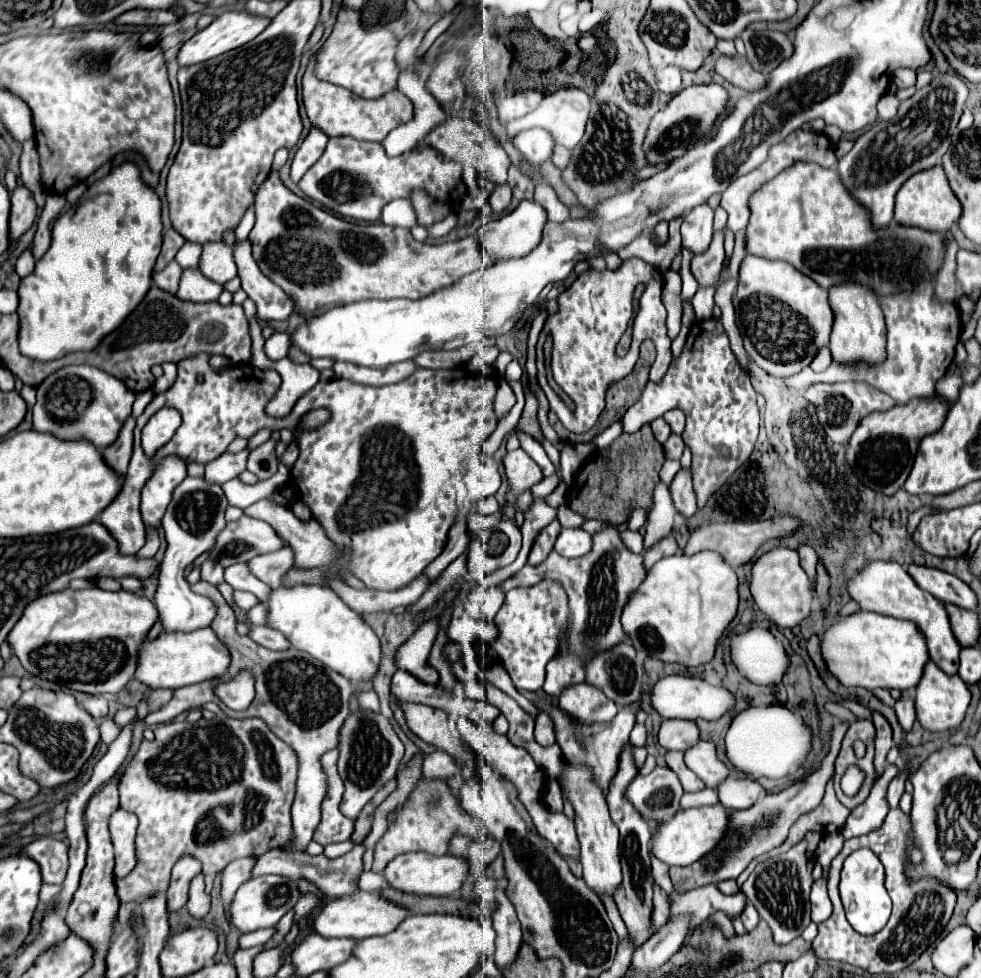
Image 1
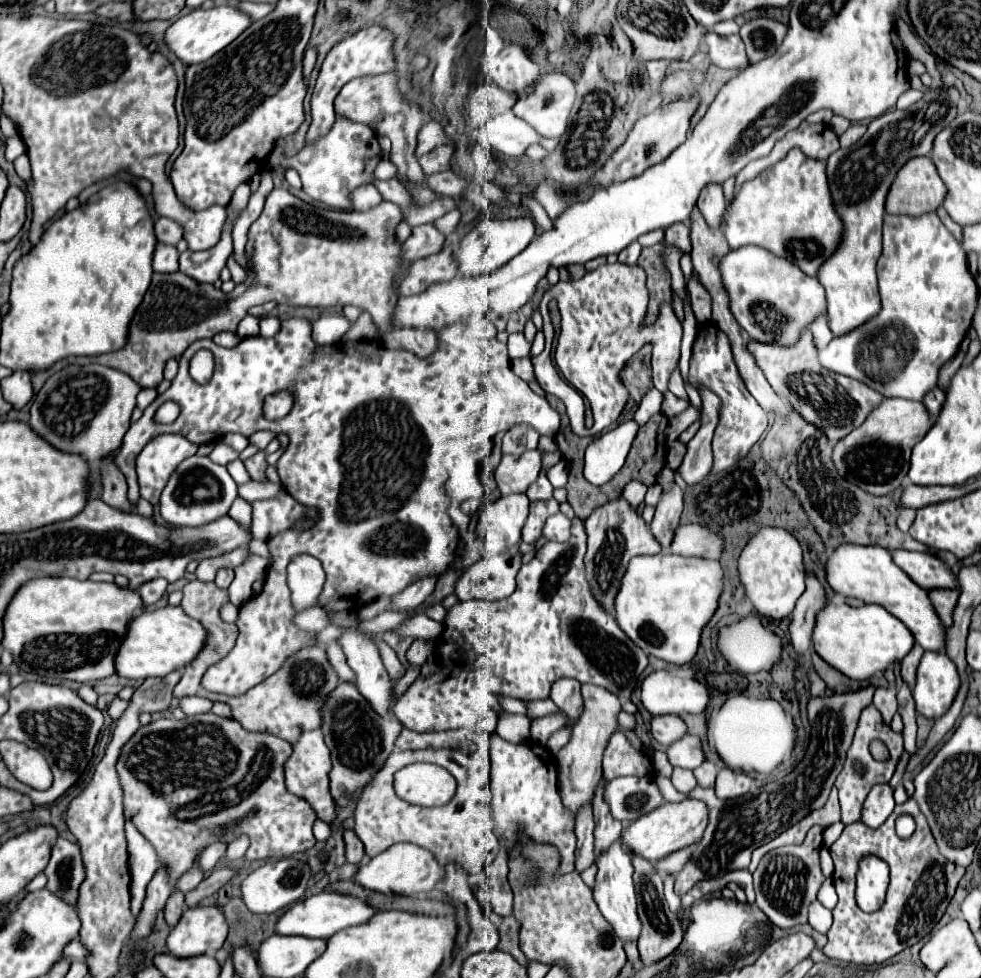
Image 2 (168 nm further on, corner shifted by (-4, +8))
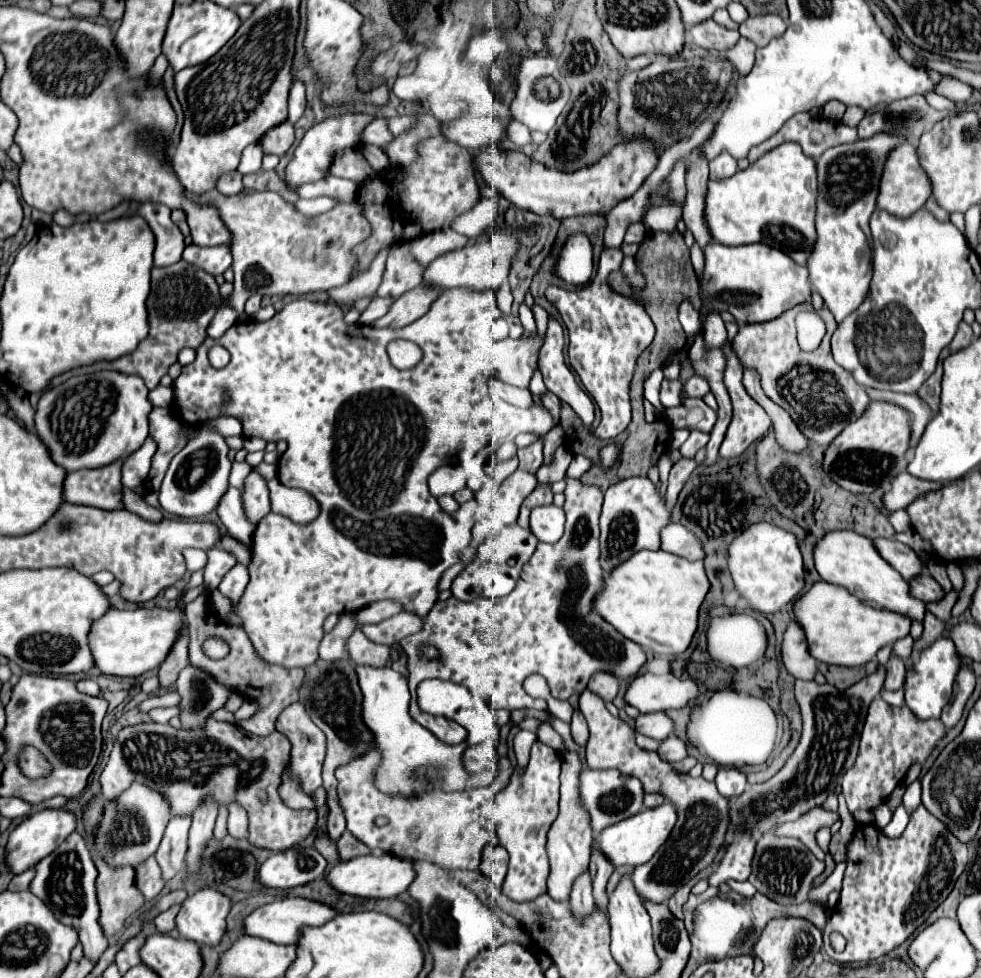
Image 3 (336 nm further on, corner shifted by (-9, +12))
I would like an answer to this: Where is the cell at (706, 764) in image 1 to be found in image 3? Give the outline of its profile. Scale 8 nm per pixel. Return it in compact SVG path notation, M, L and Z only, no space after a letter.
M670 735L668 739L664 739L664 741L660 743L658 755L660 755L664 761L668 761L668 763L682 761L682 759L686 759L686 755L688 755L688 751L686 751L686 743L684 743L680 737Z

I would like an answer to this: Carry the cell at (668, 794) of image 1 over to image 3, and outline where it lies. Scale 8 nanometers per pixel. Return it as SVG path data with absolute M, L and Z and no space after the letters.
M586 769L584 775L580 777L580 791L584 799L584 807L592 815L592 829L594 833L600 833L604 827L610 827L614 823L620 823L640 811L644 811L644 787L636 777L624 775L616 769L608 771L594 771Z

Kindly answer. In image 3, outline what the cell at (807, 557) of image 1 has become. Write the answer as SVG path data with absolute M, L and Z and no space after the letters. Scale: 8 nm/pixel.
M792 619L782 641L782 661L796 679L812 681L818 673L818 661L808 653L808 641L802 625Z

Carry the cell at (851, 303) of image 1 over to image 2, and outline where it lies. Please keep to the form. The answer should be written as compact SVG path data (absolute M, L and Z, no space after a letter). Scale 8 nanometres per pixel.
M953 87L931 89L929 93L923 95L923 99L919 99L909 109L887 111L885 115L873 119L867 127L867 133L855 145L851 145L847 149L839 149L829 155L827 179L829 179L835 211L839 217L843 217L843 239L839 241L835 255L831 255L831 259L827 259L827 263L823 263L823 267L819 269L817 279L827 293L825 295L827 297L827 319L829 319L829 329L833 331L833 335L845 335L881 311L875 265L881 255L881 225L883 225L883 215L885 215L887 191L903 163L907 163L913 157L931 153L935 135L939 131L943 131L957 117L957 101L959 101L959 93Z

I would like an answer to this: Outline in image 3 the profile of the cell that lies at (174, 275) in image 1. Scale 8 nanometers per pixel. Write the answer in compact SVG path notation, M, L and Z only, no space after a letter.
M142 203L138 209L152 233L156 235L156 249L154 249L154 265L166 267L180 261L184 251L184 237L180 229L170 221L170 209L158 203Z

